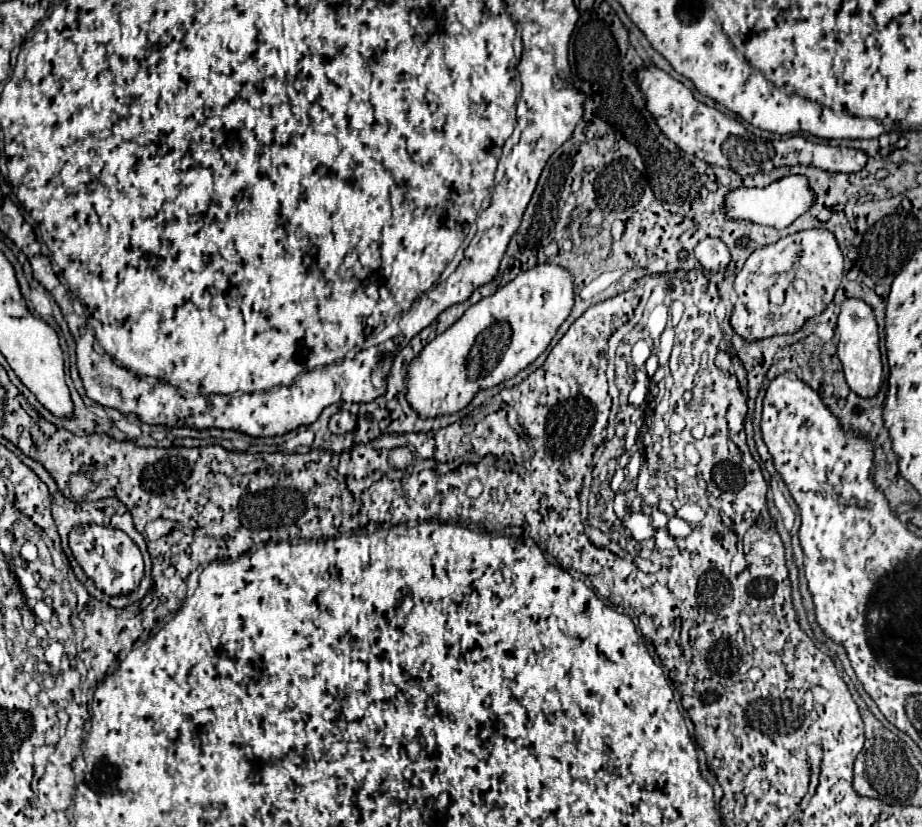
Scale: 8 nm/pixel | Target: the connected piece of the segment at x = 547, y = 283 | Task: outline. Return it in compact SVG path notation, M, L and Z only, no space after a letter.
M544 263L522 271L494 295L472 305L450 329L430 341L410 361L406 369L406 401L420 419L462 411L480 389L512 379L544 353L558 327L570 315L572 305L574 285L566 269Z

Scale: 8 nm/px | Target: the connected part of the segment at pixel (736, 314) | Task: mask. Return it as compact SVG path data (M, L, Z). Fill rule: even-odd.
M808 229L788 235L778 243L754 251L748 257L744 269L736 275L734 291L738 299L734 303L730 325L732 329L738 329L738 335L744 337L744 341L766 339L780 333L794 333L808 319L820 315L832 303L842 277L844 257L834 235L828 229ZM798 279L806 281L804 293L794 291L794 281ZM774 285L782 287L780 297L772 297Z

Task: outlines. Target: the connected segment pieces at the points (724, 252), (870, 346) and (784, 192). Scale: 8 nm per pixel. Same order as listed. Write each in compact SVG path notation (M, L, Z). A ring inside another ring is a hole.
M708 237L708 239L698 243L696 259L700 261L700 265L706 271L720 273L720 271L726 271L728 263L730 263L730 251L726 249L726 245L722 245L720 239Z
M846 299L842 303L842 313L838 317L836 337L838 337L838 357L842 361L850 389L864 399L874 397L880 391L884 371L882 371L882 355L878 347L878 331L872 307L860 299Z
M788 175L778 181L772 181L766 187L738 187L726 193L724 205L726 205L726 219L734 221L750 221L774 229L784 229L792 225L800 215L804 215L816 199L816 193L812 191L808 177L804 175Z

